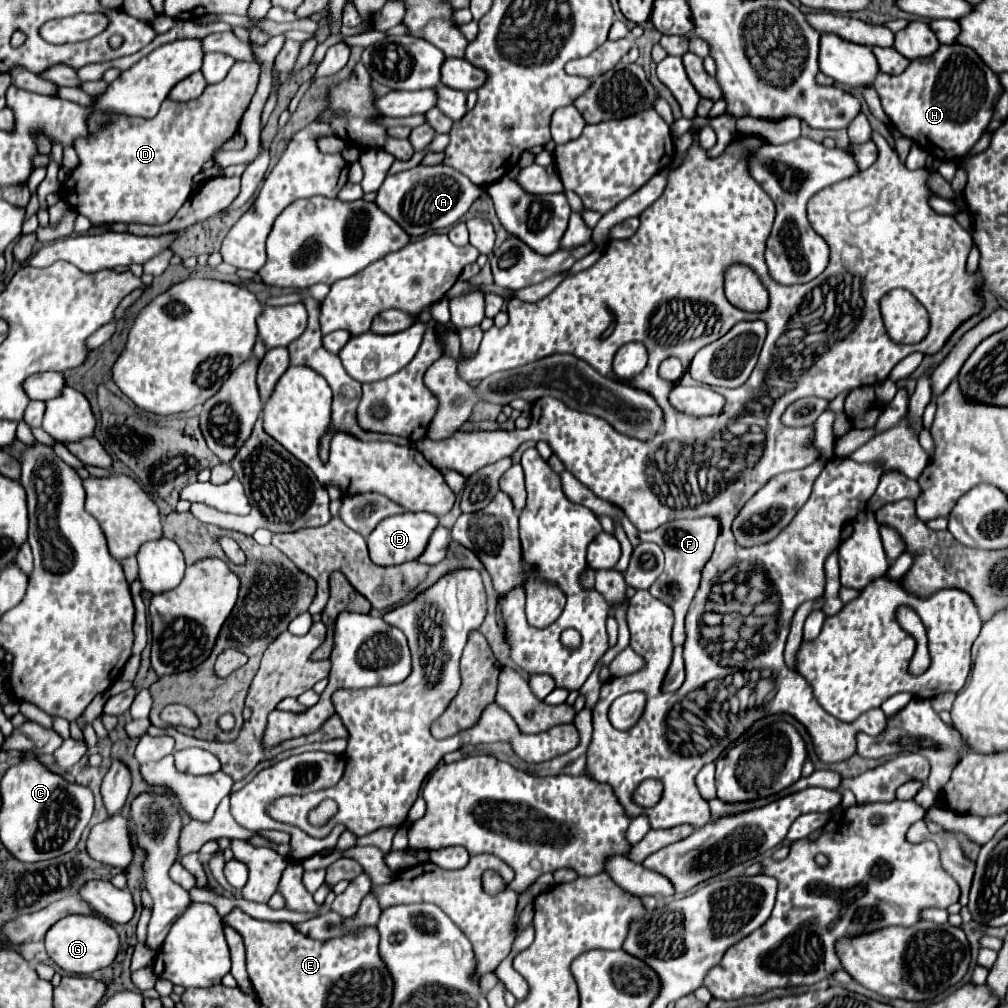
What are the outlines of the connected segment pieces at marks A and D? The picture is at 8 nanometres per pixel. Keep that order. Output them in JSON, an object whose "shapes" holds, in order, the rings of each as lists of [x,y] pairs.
{"shapes":[[[[447,164],[437,166],[415,166],[411,170],[387,176],[381,184],[375,204],[389,214],[407,234],[423,236],[433,230],[449,228],[471,208],[471,204],[481,196],[481,188],[475,186],[467,176],[449,168]]],[[[235,62],[223,82],[207,86],[205,92],[189,102],[165,100],[155,118],[137,118],[137,116],[117,116],[97,112],[89,118],[89,136],[78,138],[74,144],[79,156],[79,166],[71,172],[71,176],[61,182],[59,198],[69,204],[75,212],[87,216],[95,228],[115,222],[139,222],[139,224],[165,224],[175,212],[183,206],[183,202],[191,196],[193,178],[203,170],[203,166],[213,160],[215,152],[239,130],[239,122],[243,112],[247,110],[257,84],[259,84],[261,68],[255,62]]]]}

